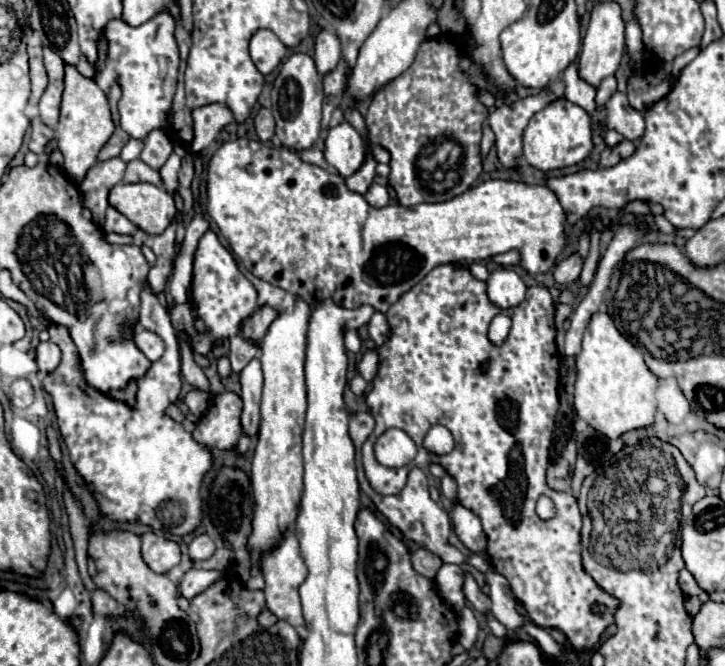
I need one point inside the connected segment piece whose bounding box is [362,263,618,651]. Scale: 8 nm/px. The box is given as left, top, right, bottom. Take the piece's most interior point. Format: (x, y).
(438, 368)

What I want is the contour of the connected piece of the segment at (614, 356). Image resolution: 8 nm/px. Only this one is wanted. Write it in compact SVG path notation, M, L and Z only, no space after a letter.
M604 311L594 313L584 331L582 351L576 357L574 407L578 417L610 439L638 427L648 427L656 411L656 383L658 377L644 363L640 349L616 329L612 317Z

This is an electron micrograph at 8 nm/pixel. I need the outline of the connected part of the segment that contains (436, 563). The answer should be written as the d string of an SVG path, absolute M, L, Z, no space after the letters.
M416 549L416 551L412 551L412 567L422 577L434 579L436 573L438 573L438 569L442 567L442 559L436 557L434 553L426 551L426 549Z

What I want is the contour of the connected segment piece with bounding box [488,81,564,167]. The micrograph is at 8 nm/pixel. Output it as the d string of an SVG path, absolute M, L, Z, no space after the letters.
M562 81L552 83L550 91L546 93L520 99L518 103L514 103L514 107L500 105L490 111L488 123L496 135L498 157L504 167L516 167L516 159L522 155L524 129L530 117L558 97L564 97Z

